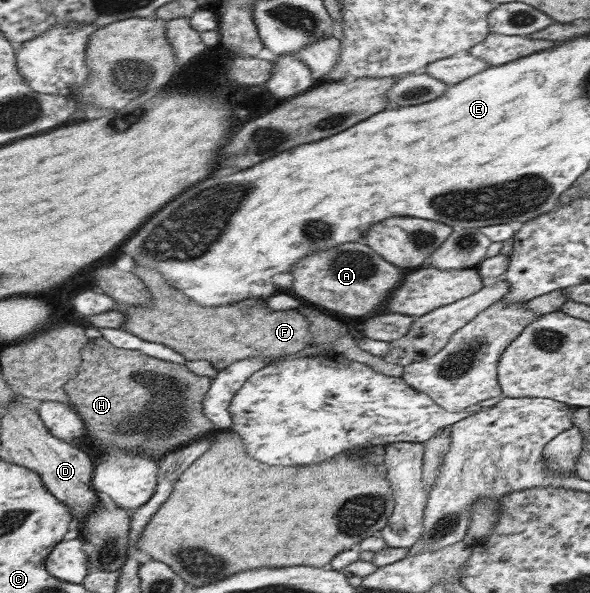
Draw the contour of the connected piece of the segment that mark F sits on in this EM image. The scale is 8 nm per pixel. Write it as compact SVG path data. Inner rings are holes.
M135 267L135 273L145 279L143 283L150 290L155 301L145 307L130 306L129 304L118 302L115 309L126 315L122 328L147 341L158 344L163 343L163 345L183 353L188 361L207 360L213 363L218 371L221 371L241 359L279 357L297 353L297 351L301 351L301 349L311 345L312 335L308 327L308 321L297 309L273 311L261 299L247 299L247 301L243 299L243 303L231 303L231 307L207 307L207 309L201 309L199 303L189 301L189 297L183 297L181 291L171 287L159 271L153 271L149 267Z

